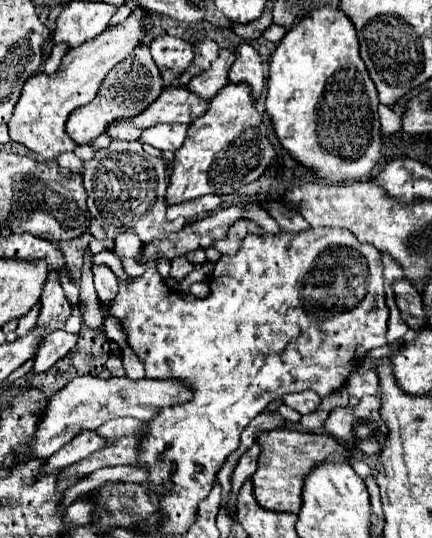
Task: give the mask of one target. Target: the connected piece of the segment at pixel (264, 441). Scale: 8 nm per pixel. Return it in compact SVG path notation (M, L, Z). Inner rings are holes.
M274 429L256 435L256 443L260 445L258 455L258 469L252 475L254 483L254 497L256 503L268 511L290 511L298 513L302 507L302 481L312 467L324 461L344 461L348 463L350 451L344 449L336 439L330 435L320 433L302 433L292 429Z

